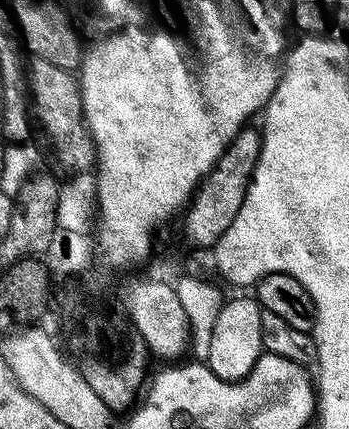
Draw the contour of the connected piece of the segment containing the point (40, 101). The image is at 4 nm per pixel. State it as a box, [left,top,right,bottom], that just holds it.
[29,59,97,170]

